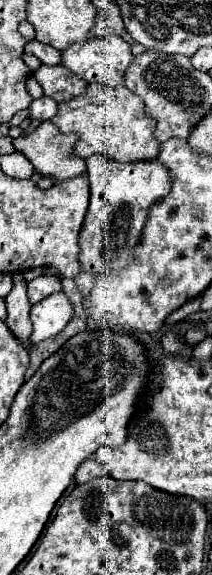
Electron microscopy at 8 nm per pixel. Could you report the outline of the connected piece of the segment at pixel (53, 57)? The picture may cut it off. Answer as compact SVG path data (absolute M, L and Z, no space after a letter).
M36 40L26 44L26 52L34 54L42 64L48 64L48 66L54 66L54 64L62 62L62 52L54 50L52 46L46 46L42 42L36 42Z

